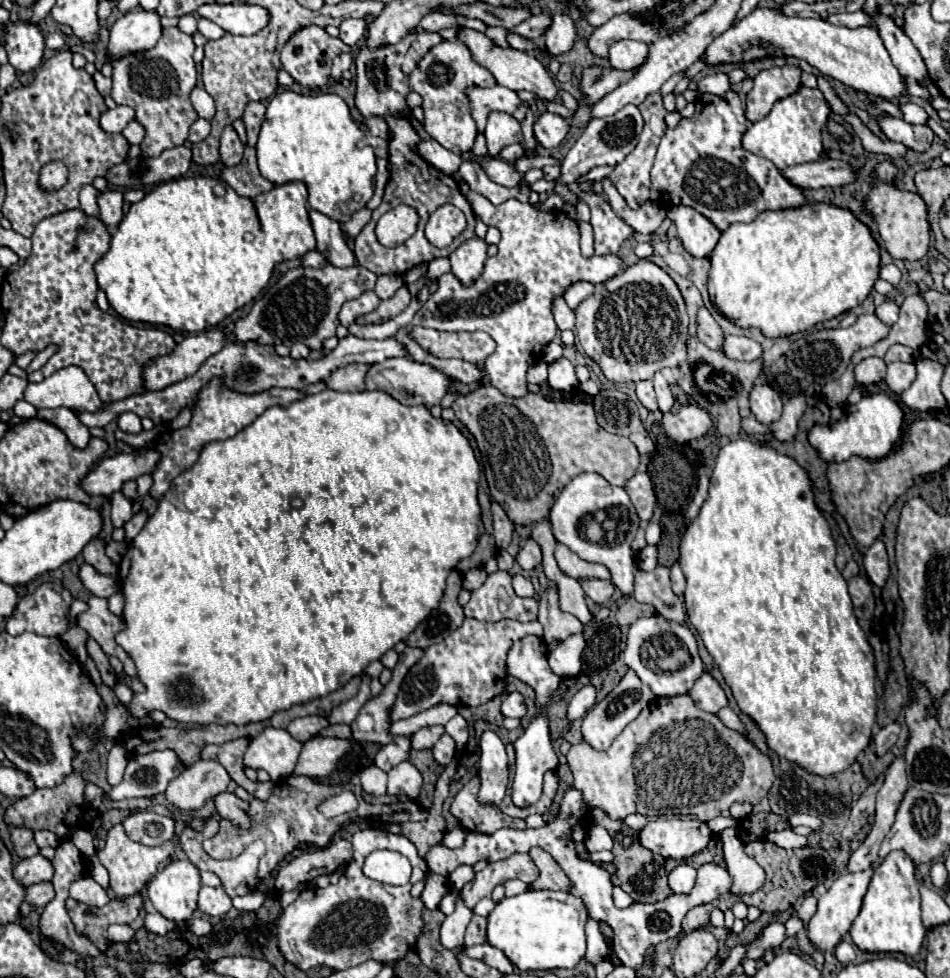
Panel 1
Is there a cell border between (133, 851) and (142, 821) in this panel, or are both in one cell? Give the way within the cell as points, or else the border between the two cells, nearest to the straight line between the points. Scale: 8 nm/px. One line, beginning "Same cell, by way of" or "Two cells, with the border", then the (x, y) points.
Two cells, with the border (121, 822), (127, 836), (133, 842), (139, 842), (139, 844), (150, 847), (157, 847), (171, 841), (175, 837), (176, 822)

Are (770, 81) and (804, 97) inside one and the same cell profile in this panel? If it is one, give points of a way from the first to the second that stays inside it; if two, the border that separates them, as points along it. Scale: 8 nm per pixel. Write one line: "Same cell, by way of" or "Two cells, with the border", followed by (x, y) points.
Two cells, with the border (749, 122), (753, 123), (765, 118), (777, 100), (782, 100), (787, 98), (787, 96), (791, 96), (791, 94), (795, 94), (802, 86)

